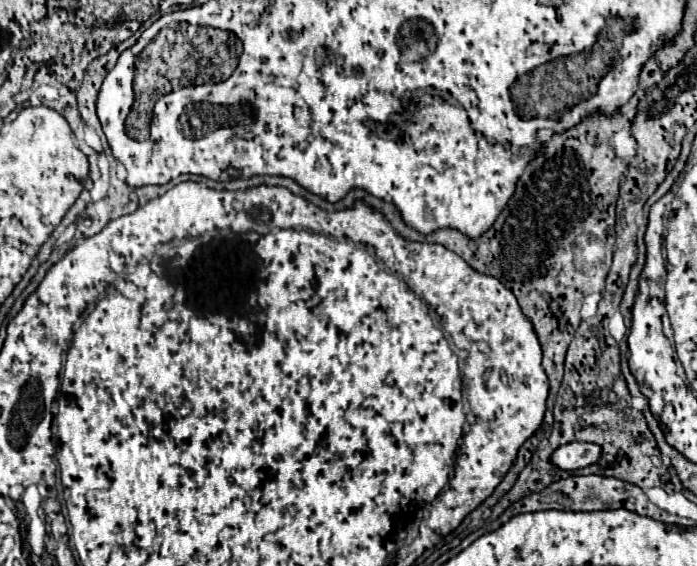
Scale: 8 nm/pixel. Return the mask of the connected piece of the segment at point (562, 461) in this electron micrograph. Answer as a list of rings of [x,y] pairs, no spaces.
[[[571,442],[565,446],[559,446],[551,454],[551,462],[559,466],[561,470],[579,470],[593,462],[597,462],[601,456],[601,448],[591,442]]]

